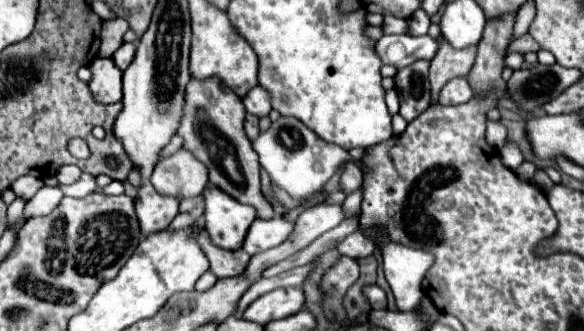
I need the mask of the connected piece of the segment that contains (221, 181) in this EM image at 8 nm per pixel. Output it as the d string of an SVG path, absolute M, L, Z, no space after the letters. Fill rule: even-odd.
M190 78L184 96L184 118L180 120L176 134L184 140L182 148L192 152L208 168L210 184L238 202L254 206L258 218L272 218L274 210L260 192L260 164L256 150L252 150L252 142L244 132L244 116L246 110L242 100L236 98L232 90L224 90L224 84L218 82L218 78L206 78L204 82Z

